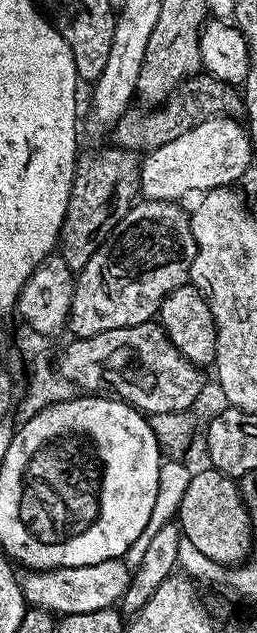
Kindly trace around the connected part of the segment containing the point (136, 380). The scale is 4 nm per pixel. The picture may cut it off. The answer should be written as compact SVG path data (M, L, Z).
M156 320L148 321L147 323L139 323L135 327L119 327L115 331L103 331L94 337L78 337L70 340L70 345L65 345L61 349L61 354L58 355L57 361L55 357L55 368L58 373L63 375L63 379L67 379L74 387L81 391L96 391L101 395L116 394L120 400L125 401L128 405L134 405L135 408L140 409L146 415L154 413L184 413L188 414L194 408L196 403L196 396L199 395L200 389L205 384L206 374L201 373L202 370L198 366L189 362L177 349L172 345L171 339L166 335L160 324Z

